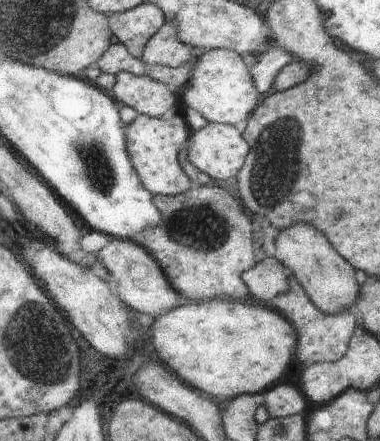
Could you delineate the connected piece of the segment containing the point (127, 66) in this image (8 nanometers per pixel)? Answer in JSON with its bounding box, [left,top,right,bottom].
[97,43,148,76]

